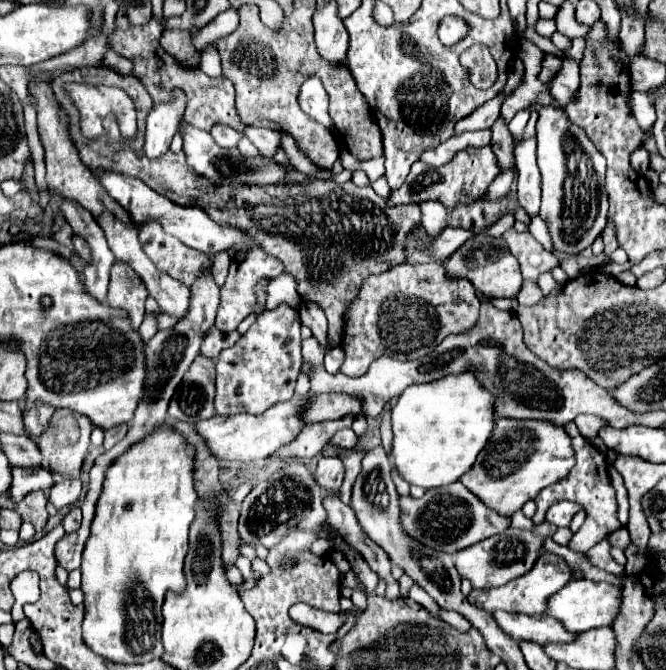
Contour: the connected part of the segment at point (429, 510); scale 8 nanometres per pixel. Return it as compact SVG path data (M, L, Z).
M454 482L450 486L426 490L418 500L412 496L400 496L400 524L404 532L420 544L454 554L484 538L500 534L508 528L508 518L498 518L498 514L486 510L486 506L482 506L482 502L478 502L462 482Z

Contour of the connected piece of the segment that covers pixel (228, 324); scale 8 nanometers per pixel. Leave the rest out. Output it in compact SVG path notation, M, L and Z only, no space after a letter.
M254 248L254 250L240 250L236 252L236 256L232 258L230 270L228 270L228 278L226 284L220 288L220 306L218 306L218 314L216 314L216 328L222 332L232 332L236 330L236 326L254 312L256 306L256 284L262 278L276 278L280 272L284 270L284 264L270 256L268 252Z

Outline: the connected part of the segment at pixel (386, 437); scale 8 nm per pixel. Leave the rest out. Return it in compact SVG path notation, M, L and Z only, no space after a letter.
M386 412L386 414L384 414L380 430L382 430L382 446L384 446L386 454L390 454L390 446L392 446L392 428L390 428L390 412Z

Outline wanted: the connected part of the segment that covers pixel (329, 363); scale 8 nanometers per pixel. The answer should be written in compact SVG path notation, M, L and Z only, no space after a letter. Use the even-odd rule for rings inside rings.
M334 348L334 350L326 352L324 364L326 364L326 372L338 374L340 372L340 366L342 366L342 348Z

